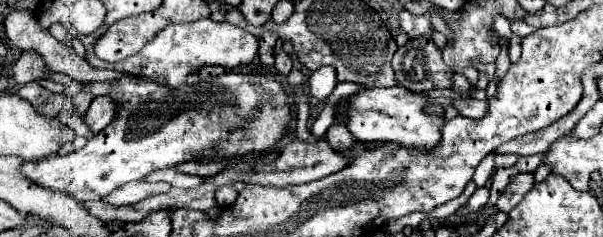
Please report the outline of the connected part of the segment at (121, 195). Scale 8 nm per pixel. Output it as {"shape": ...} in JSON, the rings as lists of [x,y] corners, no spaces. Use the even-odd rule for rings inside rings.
{"shape":[[[139,180],[139,182],[129,182],[125,186],[121,186],[119,190],[113,190],[107,198],[103,198],[105,202],[109,204],[115,204],[115,206],[121,206],[121,204],[135,204],[147,196],[153,196],[157,192],[167,192],[171,186],[165,184],[165,182],[157,182],[157,184],[151,184],[151,182],[145,182],[145,180]]]}

